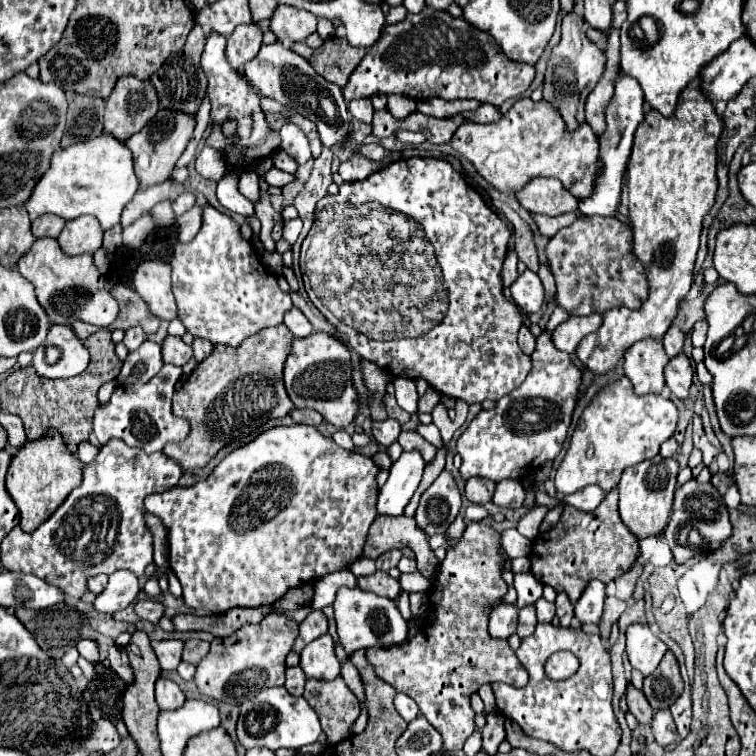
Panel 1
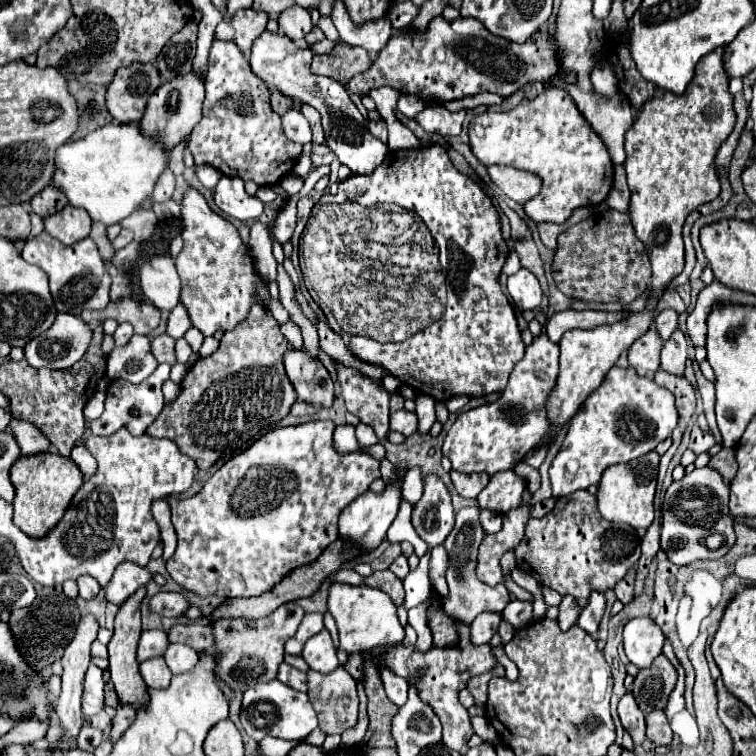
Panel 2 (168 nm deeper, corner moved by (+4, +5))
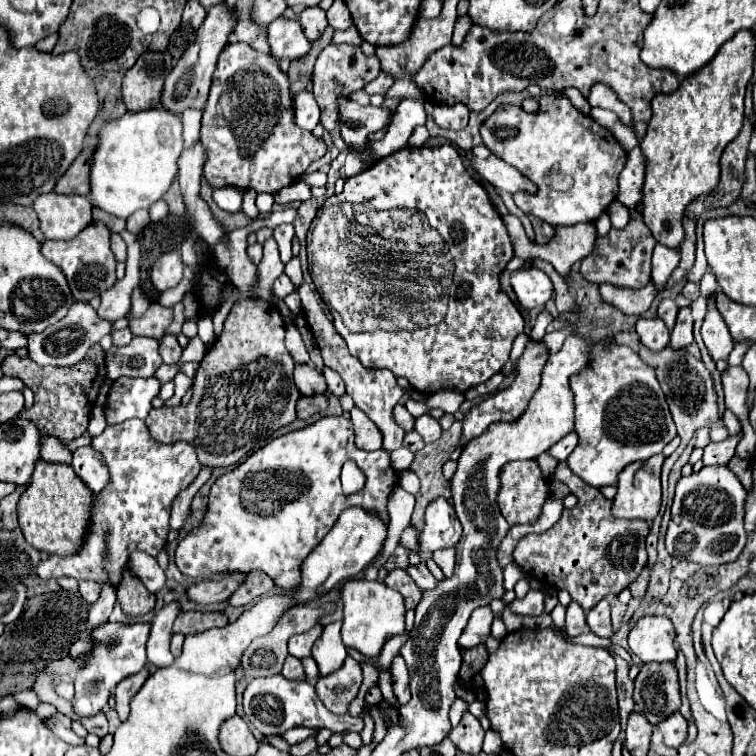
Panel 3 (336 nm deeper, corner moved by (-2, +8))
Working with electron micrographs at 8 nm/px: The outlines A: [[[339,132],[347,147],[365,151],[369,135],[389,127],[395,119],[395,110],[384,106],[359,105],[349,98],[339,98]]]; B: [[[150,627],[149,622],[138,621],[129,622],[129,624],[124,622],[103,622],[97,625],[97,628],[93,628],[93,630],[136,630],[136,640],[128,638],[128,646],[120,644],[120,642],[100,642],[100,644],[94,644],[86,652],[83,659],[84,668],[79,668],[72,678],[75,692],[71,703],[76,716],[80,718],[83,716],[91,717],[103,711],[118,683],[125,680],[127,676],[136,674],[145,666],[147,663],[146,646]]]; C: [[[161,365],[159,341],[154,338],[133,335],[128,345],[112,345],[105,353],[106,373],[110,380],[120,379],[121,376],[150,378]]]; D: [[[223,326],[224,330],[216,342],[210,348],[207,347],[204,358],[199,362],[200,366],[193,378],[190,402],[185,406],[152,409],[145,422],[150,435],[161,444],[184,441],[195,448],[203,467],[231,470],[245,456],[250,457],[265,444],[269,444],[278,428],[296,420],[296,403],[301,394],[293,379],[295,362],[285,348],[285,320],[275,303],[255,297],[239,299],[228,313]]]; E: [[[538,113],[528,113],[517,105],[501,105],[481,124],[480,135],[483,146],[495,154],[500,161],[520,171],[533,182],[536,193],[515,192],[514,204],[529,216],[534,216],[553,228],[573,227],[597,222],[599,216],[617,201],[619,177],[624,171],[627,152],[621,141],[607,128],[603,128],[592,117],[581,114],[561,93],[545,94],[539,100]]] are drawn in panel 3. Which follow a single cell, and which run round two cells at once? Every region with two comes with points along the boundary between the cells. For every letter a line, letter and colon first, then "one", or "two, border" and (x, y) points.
A: one
B: one
C: one
D: one
E: one

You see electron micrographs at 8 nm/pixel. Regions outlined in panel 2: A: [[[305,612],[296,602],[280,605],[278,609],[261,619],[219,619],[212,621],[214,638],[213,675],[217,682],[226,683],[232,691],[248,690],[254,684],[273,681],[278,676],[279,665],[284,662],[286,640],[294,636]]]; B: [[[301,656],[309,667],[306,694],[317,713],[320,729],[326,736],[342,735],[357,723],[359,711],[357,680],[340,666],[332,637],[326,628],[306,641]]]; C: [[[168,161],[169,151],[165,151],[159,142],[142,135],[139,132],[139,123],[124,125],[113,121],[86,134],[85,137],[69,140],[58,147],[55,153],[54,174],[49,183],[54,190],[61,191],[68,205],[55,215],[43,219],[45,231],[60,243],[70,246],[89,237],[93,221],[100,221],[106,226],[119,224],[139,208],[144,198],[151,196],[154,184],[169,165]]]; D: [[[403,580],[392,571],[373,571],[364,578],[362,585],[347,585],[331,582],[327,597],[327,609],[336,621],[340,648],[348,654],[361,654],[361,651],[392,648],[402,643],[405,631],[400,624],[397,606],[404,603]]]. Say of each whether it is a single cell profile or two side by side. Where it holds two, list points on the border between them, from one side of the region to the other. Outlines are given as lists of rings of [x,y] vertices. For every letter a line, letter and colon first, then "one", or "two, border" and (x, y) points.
A: one
B: two, border (339, 666), (327, 673), (309, 670)
C: two, border (68, 204), (82, 208), (92, 221)
D: two, border (364, 584), (383, 590), (397, 605)

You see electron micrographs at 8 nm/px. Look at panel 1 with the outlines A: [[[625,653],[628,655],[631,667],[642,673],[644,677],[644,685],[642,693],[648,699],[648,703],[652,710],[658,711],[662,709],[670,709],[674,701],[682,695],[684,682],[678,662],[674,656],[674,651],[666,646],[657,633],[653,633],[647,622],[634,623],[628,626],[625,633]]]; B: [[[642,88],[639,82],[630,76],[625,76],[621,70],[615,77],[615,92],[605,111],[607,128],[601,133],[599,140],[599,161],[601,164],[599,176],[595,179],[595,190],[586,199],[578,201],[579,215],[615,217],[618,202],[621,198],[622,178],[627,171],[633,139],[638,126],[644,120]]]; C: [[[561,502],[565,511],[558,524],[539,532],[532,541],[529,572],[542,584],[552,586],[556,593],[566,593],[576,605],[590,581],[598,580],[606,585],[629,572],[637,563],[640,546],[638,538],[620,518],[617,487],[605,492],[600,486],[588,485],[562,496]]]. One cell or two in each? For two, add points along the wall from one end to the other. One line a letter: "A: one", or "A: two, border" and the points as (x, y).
A: two, border (669, 647), (655, 668), (645, 676)
B: one
C: two, border (607, 492), (590, 511), (585, 512), (573, 506), (565, 506)

